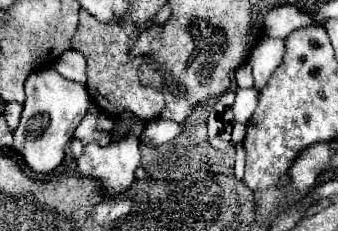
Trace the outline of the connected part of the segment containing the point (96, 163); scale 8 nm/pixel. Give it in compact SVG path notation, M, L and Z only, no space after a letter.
M140 121L137 125L142 126L135 126L135 131L131 131L128 137L117 141L117 143L111 143L107 147L99 147L99 145L93 145L93 143L85 145L83 155L75 161L77 163L77 173L81 177L95 179L99 183L99 189L107 195L119 195L119 193L127 191L135 181L135 169L139 167L139 138L145 123Z

